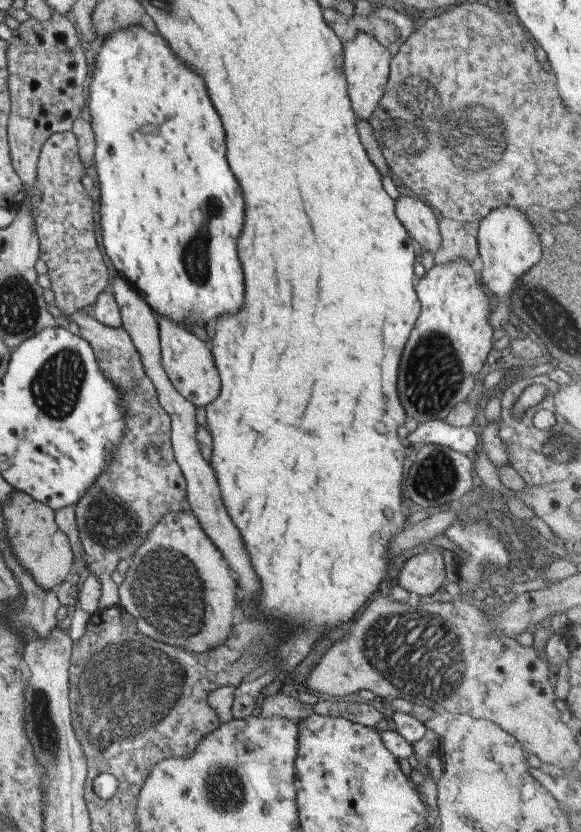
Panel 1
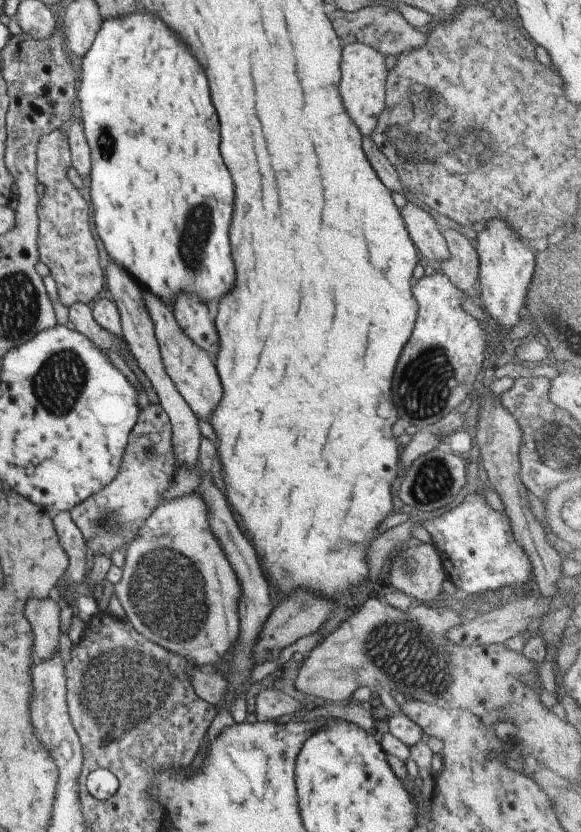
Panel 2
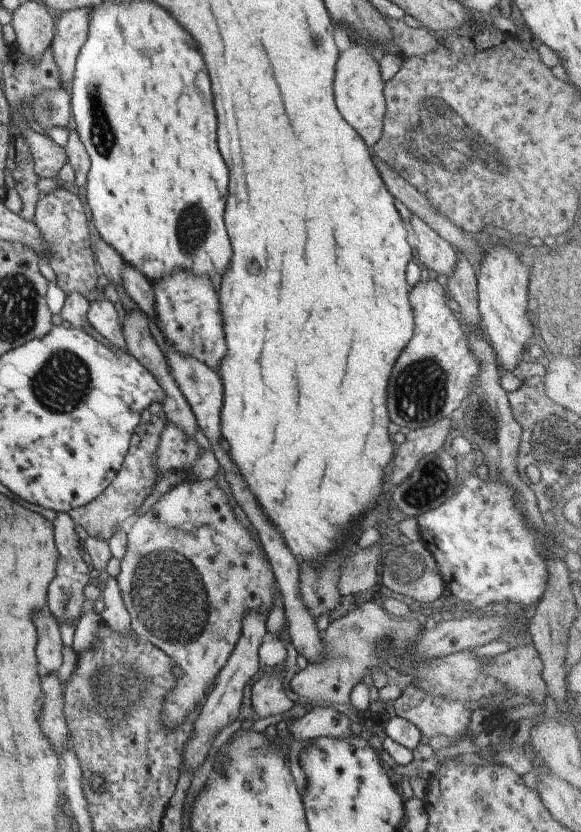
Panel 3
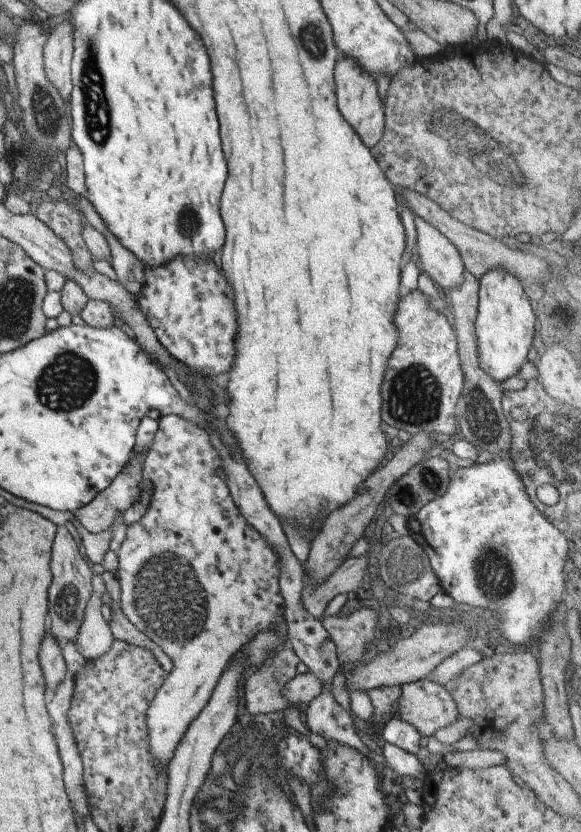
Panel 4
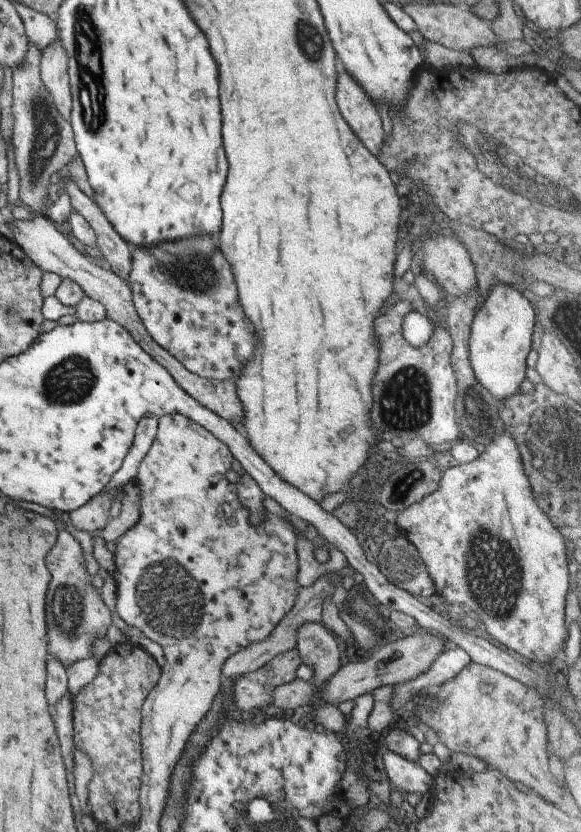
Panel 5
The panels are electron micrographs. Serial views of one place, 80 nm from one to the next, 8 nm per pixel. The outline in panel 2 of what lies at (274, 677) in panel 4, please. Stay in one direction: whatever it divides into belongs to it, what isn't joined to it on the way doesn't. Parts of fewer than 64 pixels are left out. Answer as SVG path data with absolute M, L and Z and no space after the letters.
M277 688L265 689L258 693L255 701L255 711L257 721L275 720L279 716L289 716L299 712L305 704L293 699L290 695Z

